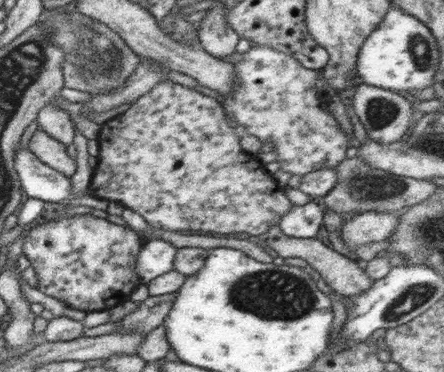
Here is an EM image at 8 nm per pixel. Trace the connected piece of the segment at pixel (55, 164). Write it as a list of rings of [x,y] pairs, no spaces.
[[[38,128],[38,132],[30,138],[29,150],[46,166],[55,169],[70,178],[76,174],[78,164],[67,154],[67,146],[51,138]]]

